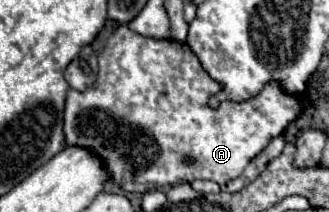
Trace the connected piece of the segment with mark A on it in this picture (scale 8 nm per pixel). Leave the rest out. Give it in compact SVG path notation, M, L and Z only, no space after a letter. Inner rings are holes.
M119 25L99 53L97 85L83 93L75 89L67 91L63 111L65 147L83 147L91 151L101 159L113 183L125 193L145 193L145 189L153 191L165 185L191 183L195 179L209 179L221 185L237 179L247 163L259 155L273 137L281 135L305 105L303 99L283 93L277 83L269 83L249 101L223 101L219 107L211 107L209 99L215 93L219 93L219 83L207 75L195 53L185 43L143 37L129 31L127 25ZM187 155L195 159L191 165L183 161Z

